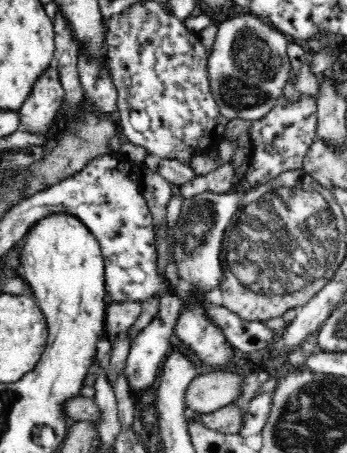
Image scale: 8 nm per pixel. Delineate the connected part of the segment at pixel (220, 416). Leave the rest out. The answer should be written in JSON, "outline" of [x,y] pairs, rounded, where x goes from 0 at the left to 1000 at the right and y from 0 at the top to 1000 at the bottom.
{"outline":[[[669,890],[602,914],[562,905],[548,905],[545,914],[550,914],[550,929],[579,934],[597,949],[631,958],[683,958],[703,918],[703,901]]]}

